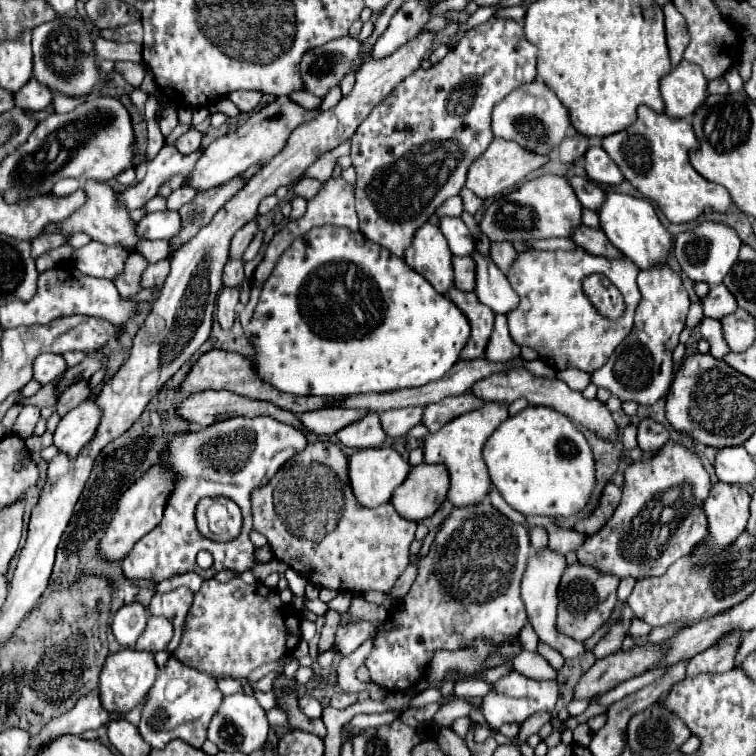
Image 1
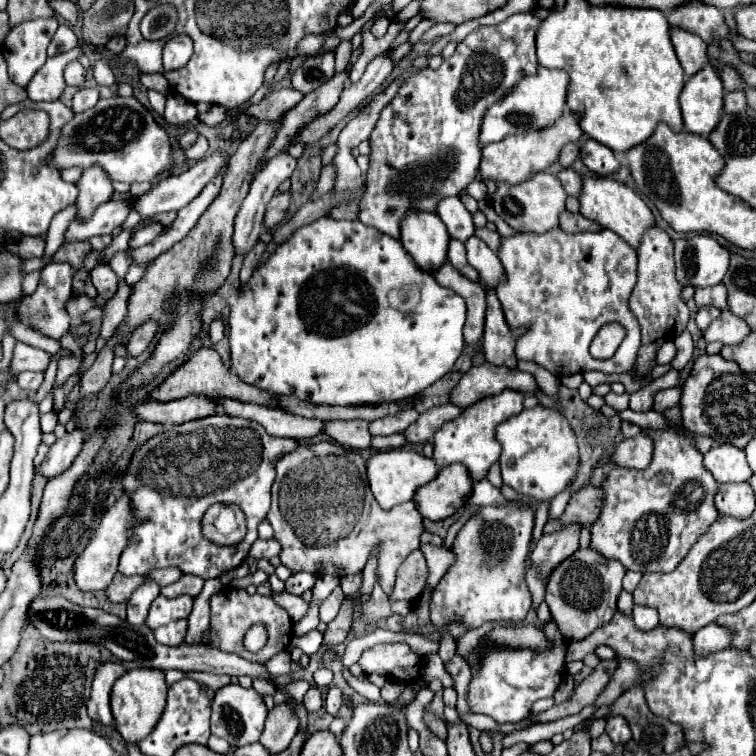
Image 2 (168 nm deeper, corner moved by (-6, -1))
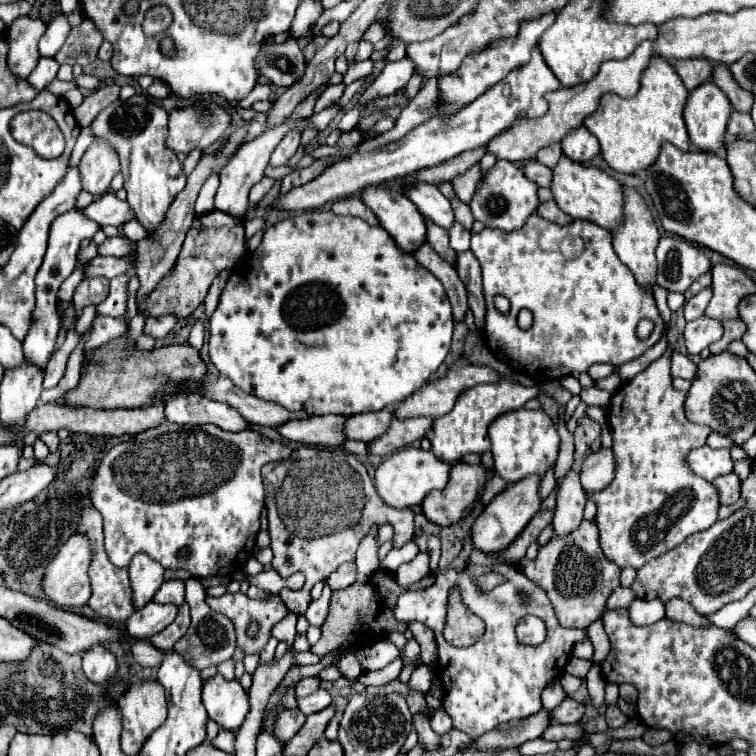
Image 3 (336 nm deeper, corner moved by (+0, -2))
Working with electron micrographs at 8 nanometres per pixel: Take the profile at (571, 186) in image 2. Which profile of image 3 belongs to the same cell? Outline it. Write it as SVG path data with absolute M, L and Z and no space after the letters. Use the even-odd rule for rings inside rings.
M536 159L524 163L522 173L524 173L524 177L528 177L538 187L550 187L550 169L544 167L542 163L538 163Z

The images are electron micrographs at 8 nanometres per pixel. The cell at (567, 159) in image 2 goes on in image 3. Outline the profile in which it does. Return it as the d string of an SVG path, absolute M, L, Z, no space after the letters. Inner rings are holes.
M552 143L552 145L548 145L548 147L542 147L542 149L540 149L540 153L536 155L536 161L540 161L542 165L546 165L546 167L550 167L550 169L552 169L552 167L558 163L560 155L562 155L560 143Z

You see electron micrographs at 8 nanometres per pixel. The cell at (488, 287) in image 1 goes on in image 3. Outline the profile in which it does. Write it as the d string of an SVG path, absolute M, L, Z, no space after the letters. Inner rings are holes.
M454 221L452 227L448 229L448 237L450 237L450 247L454 251L470 249L470 231L466 227L462 227L458 221Z

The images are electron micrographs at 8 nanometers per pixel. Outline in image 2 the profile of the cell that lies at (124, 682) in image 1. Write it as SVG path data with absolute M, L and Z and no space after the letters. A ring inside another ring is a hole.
M132 668L126 670L112 688L112 714L116 730L122 734L126 742L140 742L148 730L156 726L156 720L160 718L160 712L166 704L166 682L164 672L156 668Z

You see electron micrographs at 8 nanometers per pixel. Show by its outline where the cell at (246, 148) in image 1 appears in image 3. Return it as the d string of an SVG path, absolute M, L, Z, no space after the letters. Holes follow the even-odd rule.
M112 191L96 197L88 207L80 209L80 213L88 219L92 219L94 223L98 223L100 227L106 225L122 225L126 221L130 221L130 205L126 205L126 201L120 201Z

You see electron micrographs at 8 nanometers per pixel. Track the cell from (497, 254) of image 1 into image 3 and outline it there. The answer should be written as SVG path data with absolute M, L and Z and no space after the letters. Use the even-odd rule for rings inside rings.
M458 197L450 199L450 203L452 203L454 219L456 219L458 223L462 223L466 229L470 229L470 227L472 227L472 223L474 223L474 217L472 217L472 213L470 213L470 207L468 207L466 203L462 203Z

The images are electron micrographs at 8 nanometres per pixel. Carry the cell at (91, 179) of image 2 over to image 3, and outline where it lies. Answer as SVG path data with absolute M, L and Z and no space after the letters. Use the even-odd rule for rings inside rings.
M98 139L88 147L78 167L84 191L98 197L110 189L112 177L120 171L120 161L114 147L110 147L108 141Z

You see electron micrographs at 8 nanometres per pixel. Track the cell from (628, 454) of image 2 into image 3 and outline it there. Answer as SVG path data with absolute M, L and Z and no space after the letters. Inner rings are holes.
M600 449L584 459L580 479L586 493L600 491L612 481L612 471L614 471L612 463L614 463L614 455L610 453L610 449Z

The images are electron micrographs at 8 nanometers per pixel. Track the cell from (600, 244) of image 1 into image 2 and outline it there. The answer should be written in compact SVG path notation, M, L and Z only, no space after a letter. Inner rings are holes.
M566 212L564 216L560 216L560 228L568 234L578 234L578 232L594 232L594 230L604 230L600 224L590 222L588 218L584 218L582 214L572 214Z

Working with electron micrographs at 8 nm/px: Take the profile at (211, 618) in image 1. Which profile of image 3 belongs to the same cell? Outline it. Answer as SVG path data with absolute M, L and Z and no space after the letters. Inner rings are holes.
M226 593L222 597L206 597L206 603L214 611L224 613L234 621L238 647L242 647L246 653L262 651L270 637L272 625L288 615L288 607L280 599L280 595L270 595L268 599L252 601L242 593ZM250 623L258 623L256 637L246 635Z

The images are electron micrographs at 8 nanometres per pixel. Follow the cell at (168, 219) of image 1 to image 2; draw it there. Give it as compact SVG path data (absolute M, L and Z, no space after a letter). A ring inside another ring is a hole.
M152 222L152 224L148 224L146 228L134 232L134 236L130 238L130 246L132 246L132 248L146 246L146 244L150 244L160 232L164 232L164 230L166 230L166 226L162 226L160 222Z

